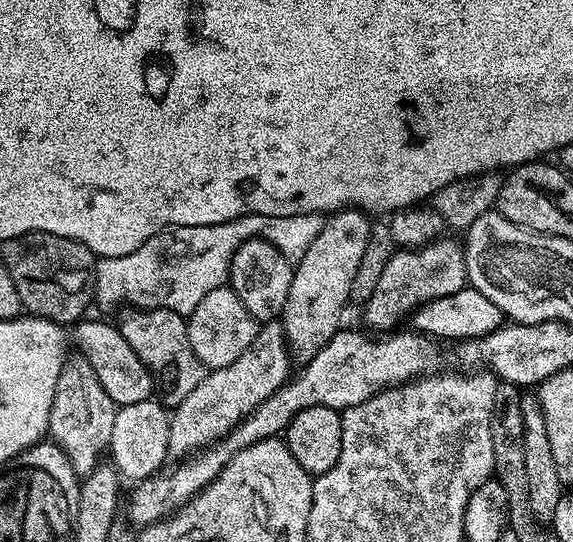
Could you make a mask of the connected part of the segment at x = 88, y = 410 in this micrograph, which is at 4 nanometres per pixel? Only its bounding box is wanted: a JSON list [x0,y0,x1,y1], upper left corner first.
[48,355,117,475]

